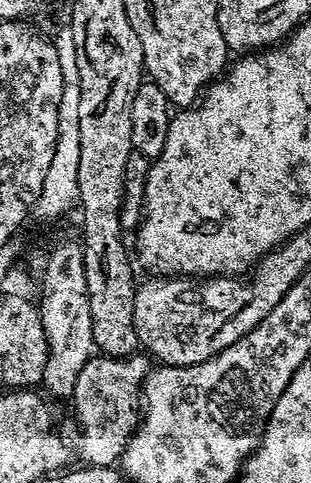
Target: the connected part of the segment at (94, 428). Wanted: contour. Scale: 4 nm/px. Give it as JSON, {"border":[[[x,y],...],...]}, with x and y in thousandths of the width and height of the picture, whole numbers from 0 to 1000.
{"border":[[[450,727],[418,739],[299,735],[264,760],[225,830],[244,836],[244,872],[257,878],[257,938],[286,965],[370,965],[437,899],[457,870],[463,783],[482,770],[473,745]]]}

